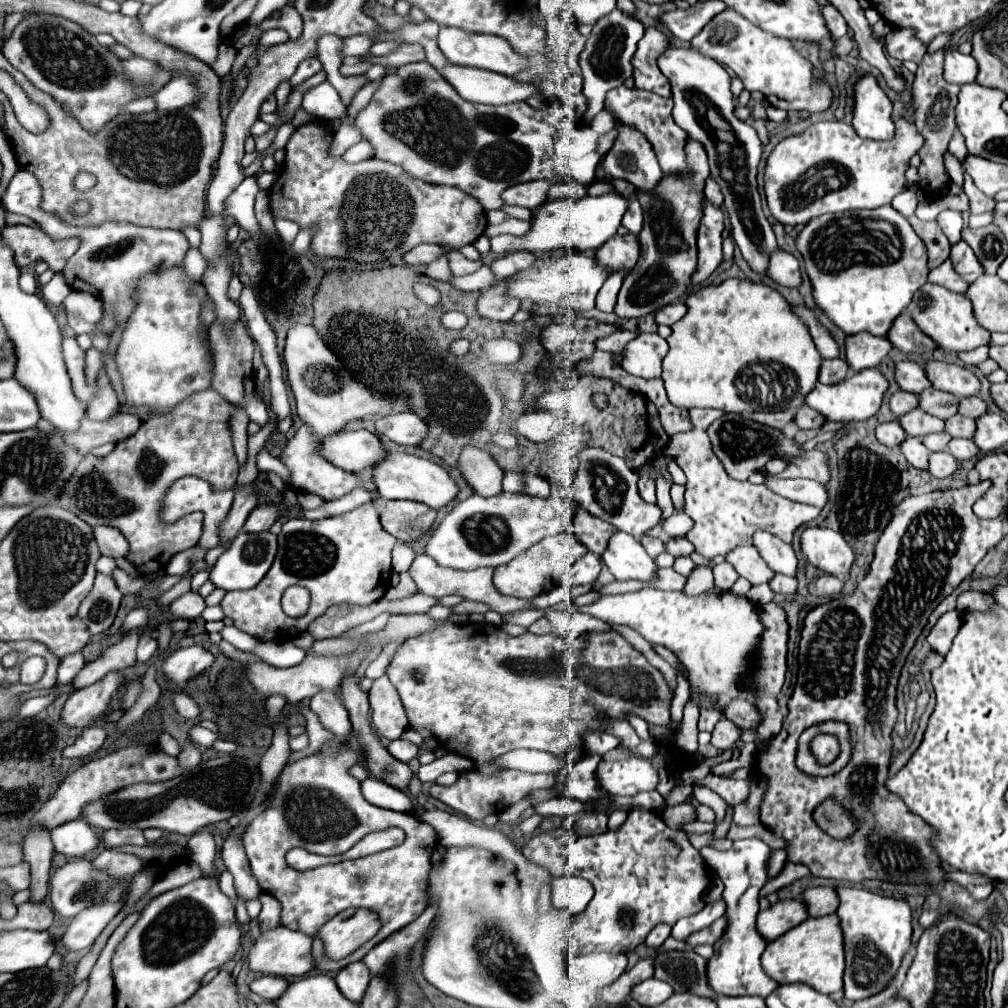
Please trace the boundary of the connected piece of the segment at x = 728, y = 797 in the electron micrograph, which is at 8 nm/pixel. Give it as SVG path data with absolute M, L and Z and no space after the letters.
M710 773L695 782L699 787L708 787L715 791L727 804L738 805L749 796L749 782L747 780L733 780Z

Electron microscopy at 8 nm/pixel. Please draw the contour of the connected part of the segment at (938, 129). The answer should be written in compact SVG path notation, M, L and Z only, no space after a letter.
M943 50L935 52L935 54L925 54L923 62L919 64L919 70L915 74L915 82L913 82L913 124L919 128L919 134L925 136L925 144L919 150L921 156L921 166L919 166L919 176L921 176L921 186L923 190L927 190L929 194L937 196L939 190L951 182L945 166L943 166L943 154L947 152L947 144L953 136L953 130L957 128L955 124L955 106L957 106L957 94L959 94L959 86L957 84L949 84L943 78Z

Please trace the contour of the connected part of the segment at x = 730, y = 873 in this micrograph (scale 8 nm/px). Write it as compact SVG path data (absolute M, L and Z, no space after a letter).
M747 838L737 840L727 852L703 848L701 856L725 884L723 896L729 918L727 932L723 934L723 940L715 944L715 956L707 962L709 984L717 994L725 996L769 996L779 984L771 976L767 976L761 966L761 954L767 946L767 940L759 934L755 922L759 914L759 890L769 880L767 862L771 858L771 848L759 838Z

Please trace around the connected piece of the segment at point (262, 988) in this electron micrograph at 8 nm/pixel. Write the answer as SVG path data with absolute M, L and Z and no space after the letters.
M261 976L257 980L253 980L251 990L267 1000L277 1000L285 990L287 990L289 982L285 978L279 976Z

